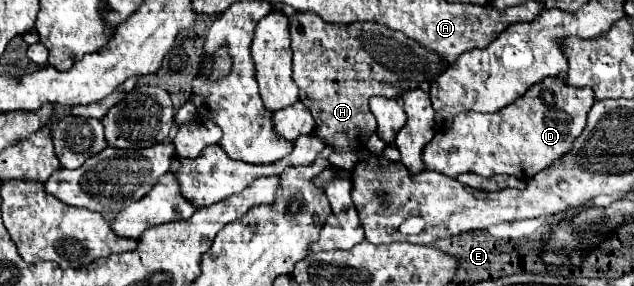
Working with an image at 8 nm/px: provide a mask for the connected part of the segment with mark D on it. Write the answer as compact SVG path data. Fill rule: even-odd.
M544 79L504 107L504 111L464 111L456 115L452 127L436 133L426 145L422 159L428 169L448 177L458 177L460 173L478 173L484 177L506 173L518 179L532 179L532 175L550 167L572 149L574 139L586 127L592 103L592 89L564 87L562 79Z

